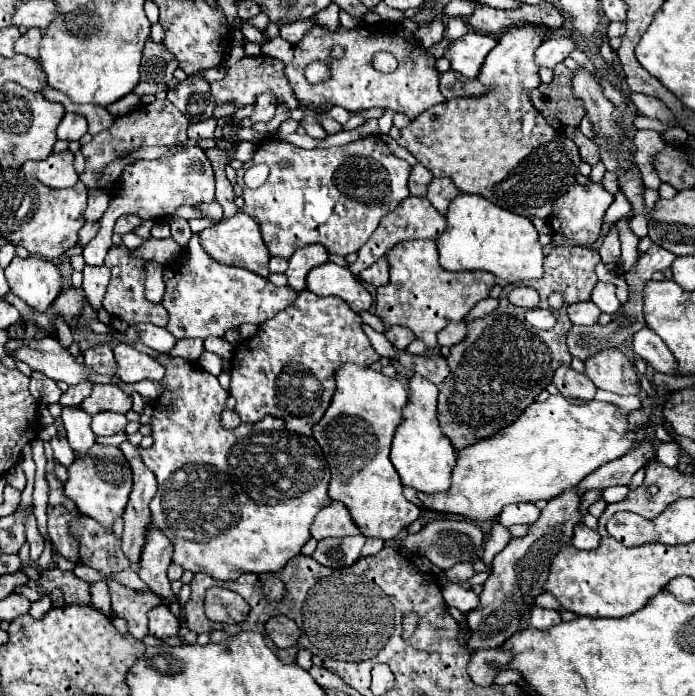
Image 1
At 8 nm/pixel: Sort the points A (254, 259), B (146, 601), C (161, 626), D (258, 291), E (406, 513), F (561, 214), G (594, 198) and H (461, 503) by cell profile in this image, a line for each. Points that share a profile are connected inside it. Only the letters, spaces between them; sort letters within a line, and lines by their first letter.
A
B
C
D
E
F G
H

